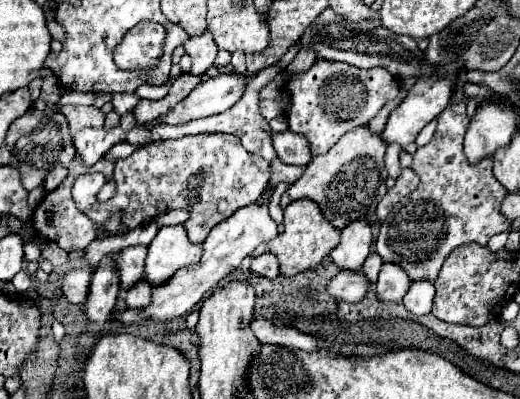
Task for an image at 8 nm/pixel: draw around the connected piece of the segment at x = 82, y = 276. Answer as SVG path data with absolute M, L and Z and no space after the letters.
M86 268L70 270L70 272L64 276L62 292L64 292L64 296L66 296L72 304L82 304L82 302L86 300L90 276L92 276L92 270L86 270Z

